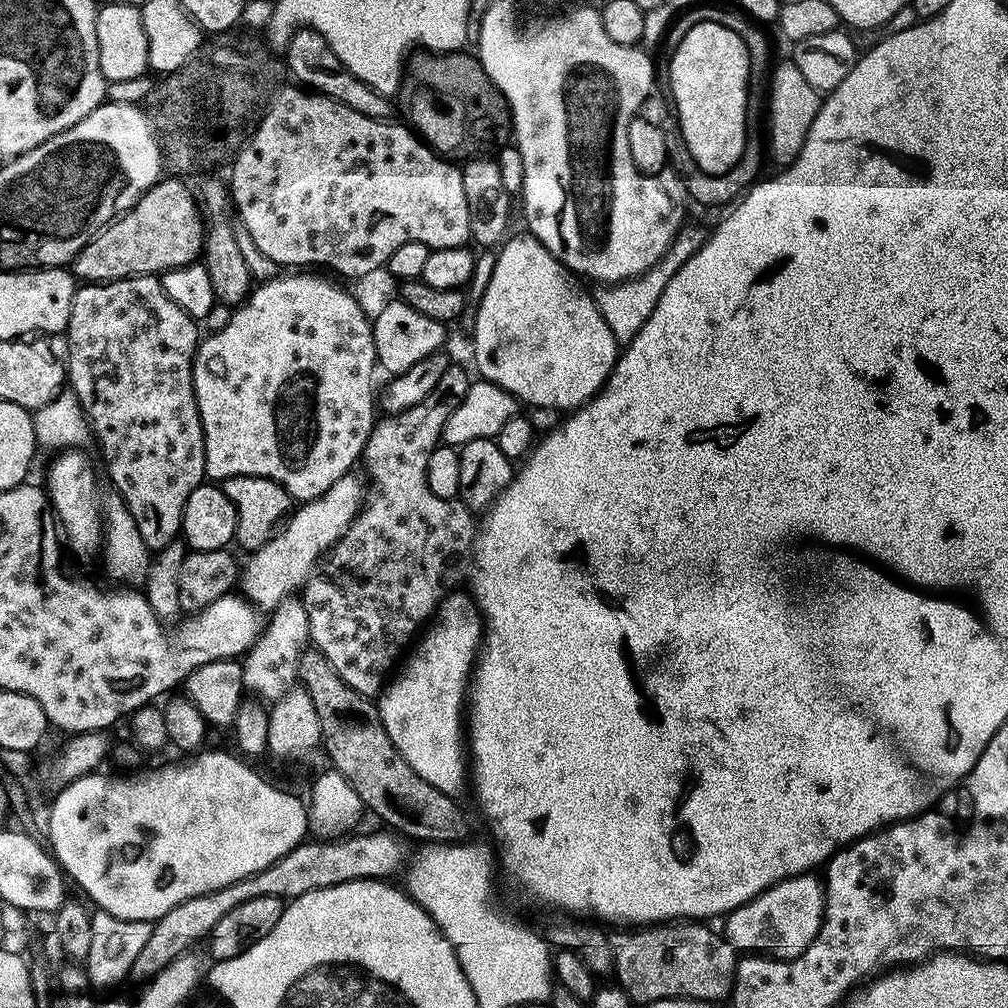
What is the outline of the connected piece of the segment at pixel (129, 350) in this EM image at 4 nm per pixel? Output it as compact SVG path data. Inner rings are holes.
M131 275L122 280L107 282L84 282L77 287L74 294L74 306L70 306L70 322L66 329L68 336L68 360L66 356L66 384L76 401L80 404L84 417L94 440L100 443L100 452L104 455L104 464L108 467L108 476L112 479L115 491L130 510L134 522L138 526L138 534L142 534L142 542L153 553L159 554L170 542L178 539L182 532L182 518L186 510L186 500L199 484L206 480L206 446L202 418L198 414L198 402L194 398L194 382L192 381L192 359L196 356L196 348L200 345L202 332L199 332L197 321L192 319L174 298L170 298L161 281L155 275Z

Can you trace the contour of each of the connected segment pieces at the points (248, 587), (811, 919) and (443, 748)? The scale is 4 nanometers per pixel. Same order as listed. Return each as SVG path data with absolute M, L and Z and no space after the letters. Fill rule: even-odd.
M356 474L338 478L330 490L326 490L317 500L301 503L293 511L288 524L266 546L251 553L252 561L248 564L248 577L243 577L242 588L257 605L268 610L289 599L308 579L316 568L316 563L335 548L336 543L343 538L346 530L356 520L356 515L366 499L366 488L360 485Z
M811 872L784 879L782 882L767 888L750 903L743 904L742 907L729 912L724 920L726 924L722 928L723 936L737 952L766 955L778 960L792 960L794 957L801 956L809 948L810 942L817 936L824 919L823 881L815 876L816 874Z
M457 590L441 602L434 613L434 619L419 637L420 645L419 640L415 645L416 653L407 657L408 665L404 669L401 667L391 677L390 683L378 697L378 707L386 733L394 747L401 752L402 758L431 786L449 794L456 794L466 784L466 697L470 692L476 657L486 631L477 601L469 593L468 596L464 590Z

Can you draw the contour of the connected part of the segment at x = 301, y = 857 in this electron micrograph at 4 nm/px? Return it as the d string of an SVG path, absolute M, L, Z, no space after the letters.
M383 831L360 836L349 835L341 840L312 840L312 843L311 841L302 843L264 871L256 872L218 891L198 895L184 903L179 903L160 920L153 923L153 932L149 940L130 968L129 981L132 980L139 986L145 985L168 963L187 953L193 947L192 944L210 936L214 926L223 915L252 898L272 896L283 900L293 900L314 889L329 888L332 885L344 884L346 881L384 880L391 877L388 875L399 869L401 871L405 867L410 856L407 846L409 843L395 833Z

